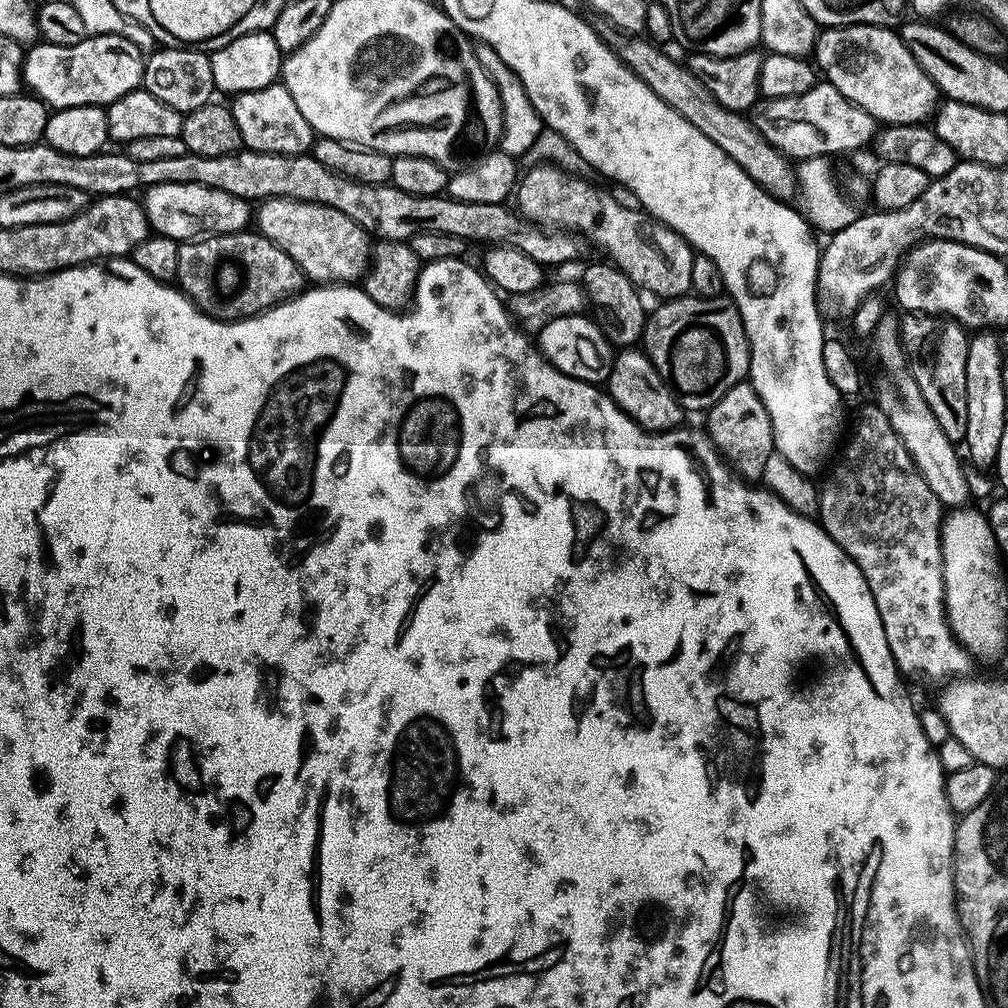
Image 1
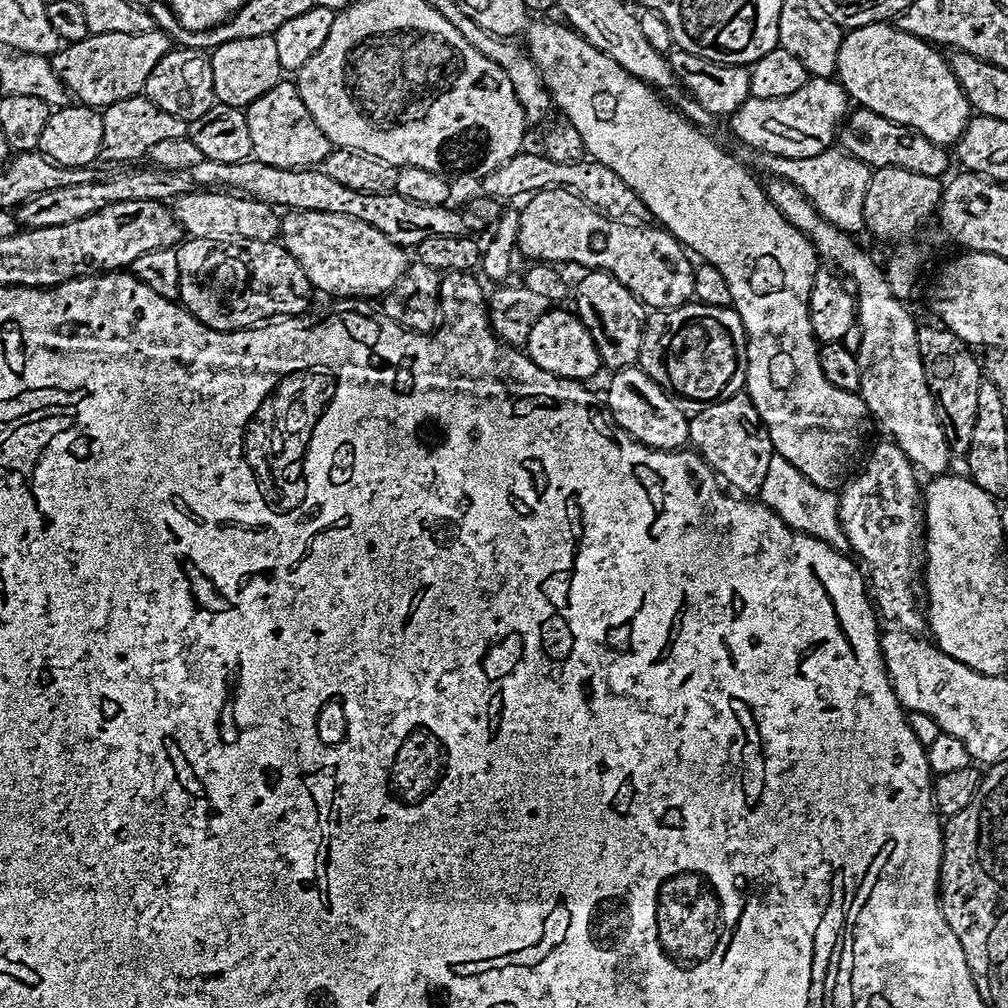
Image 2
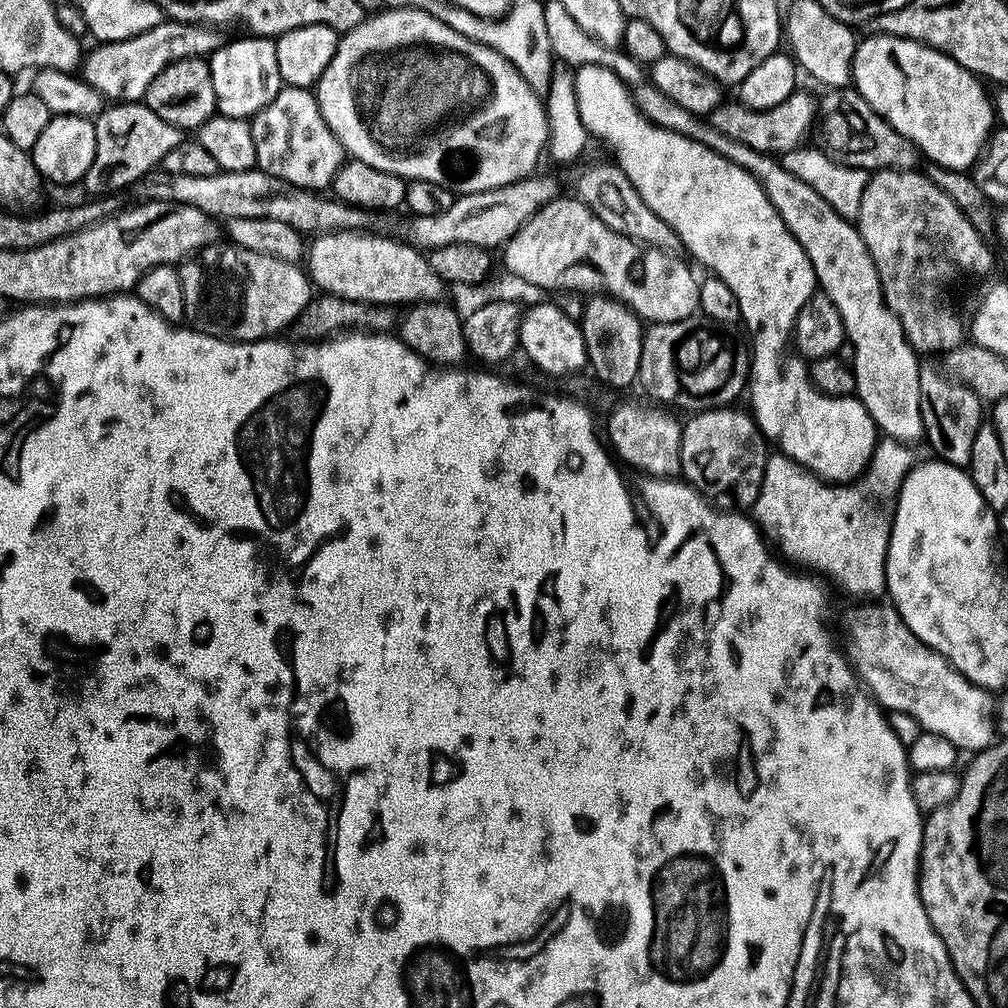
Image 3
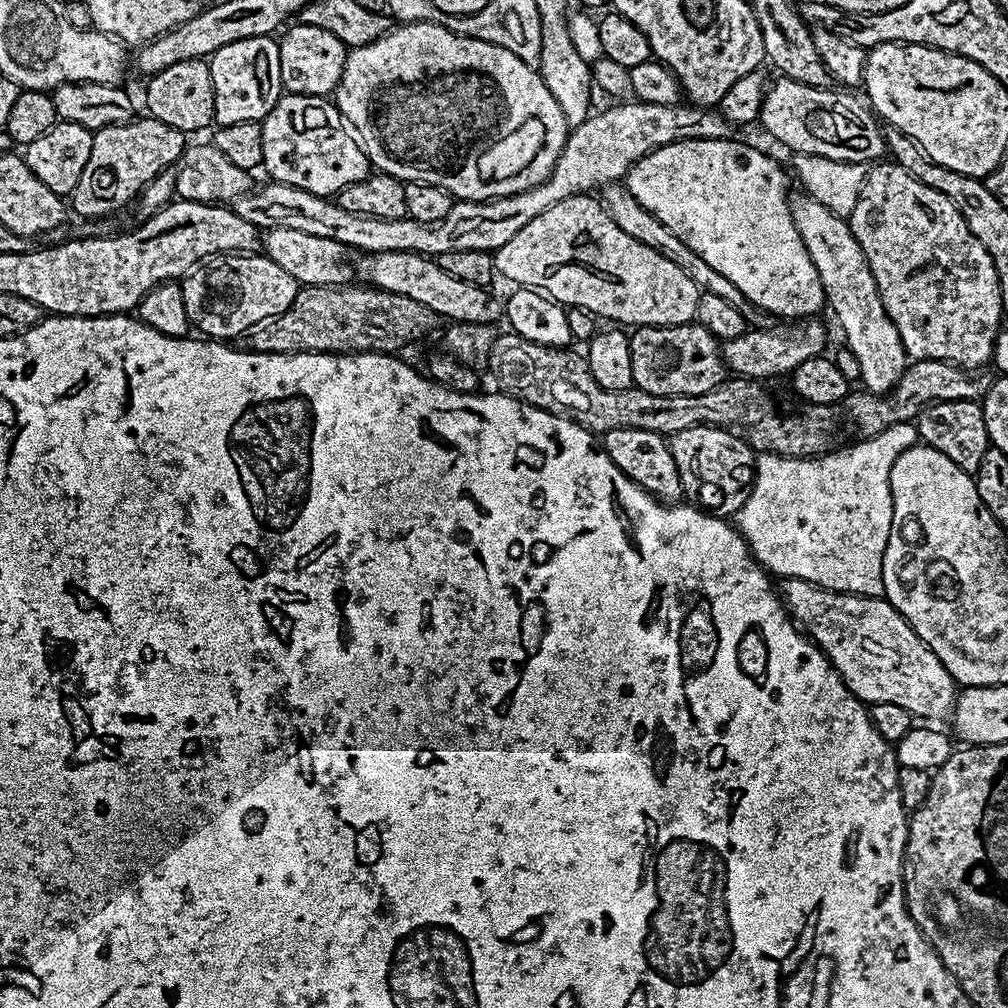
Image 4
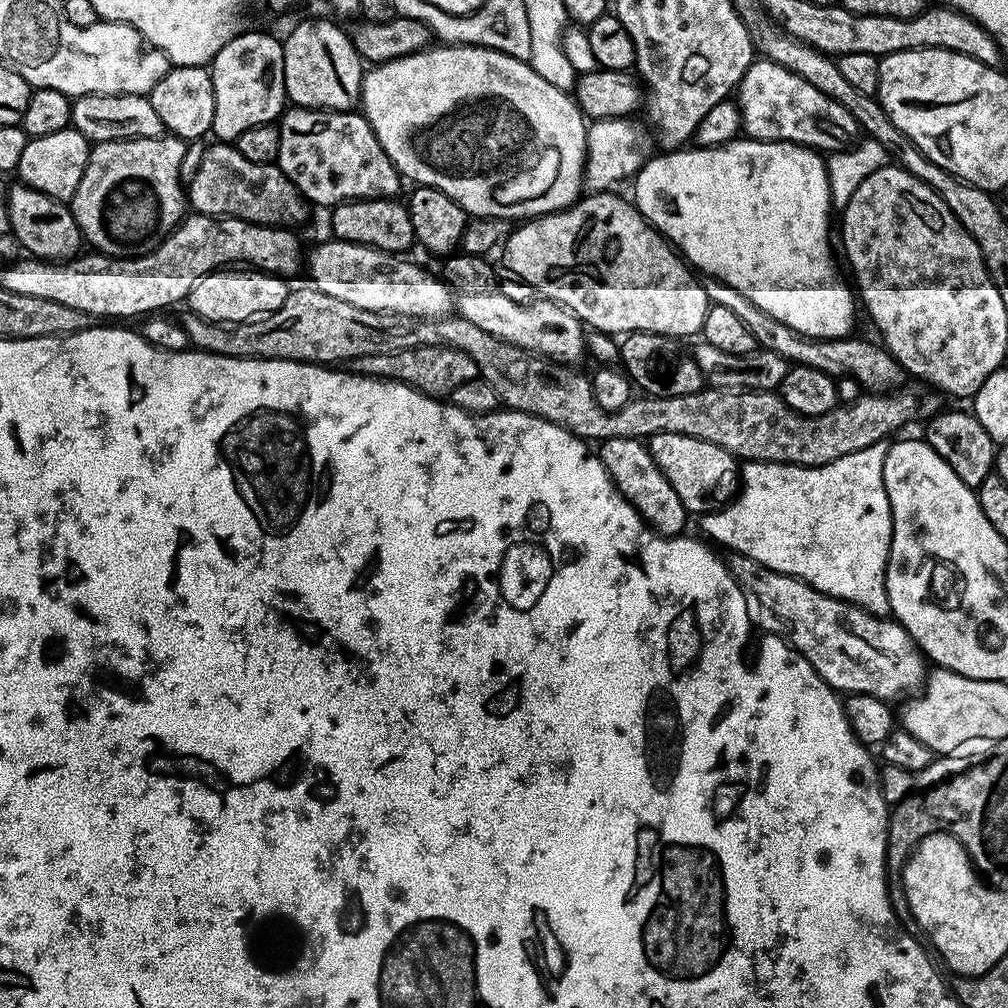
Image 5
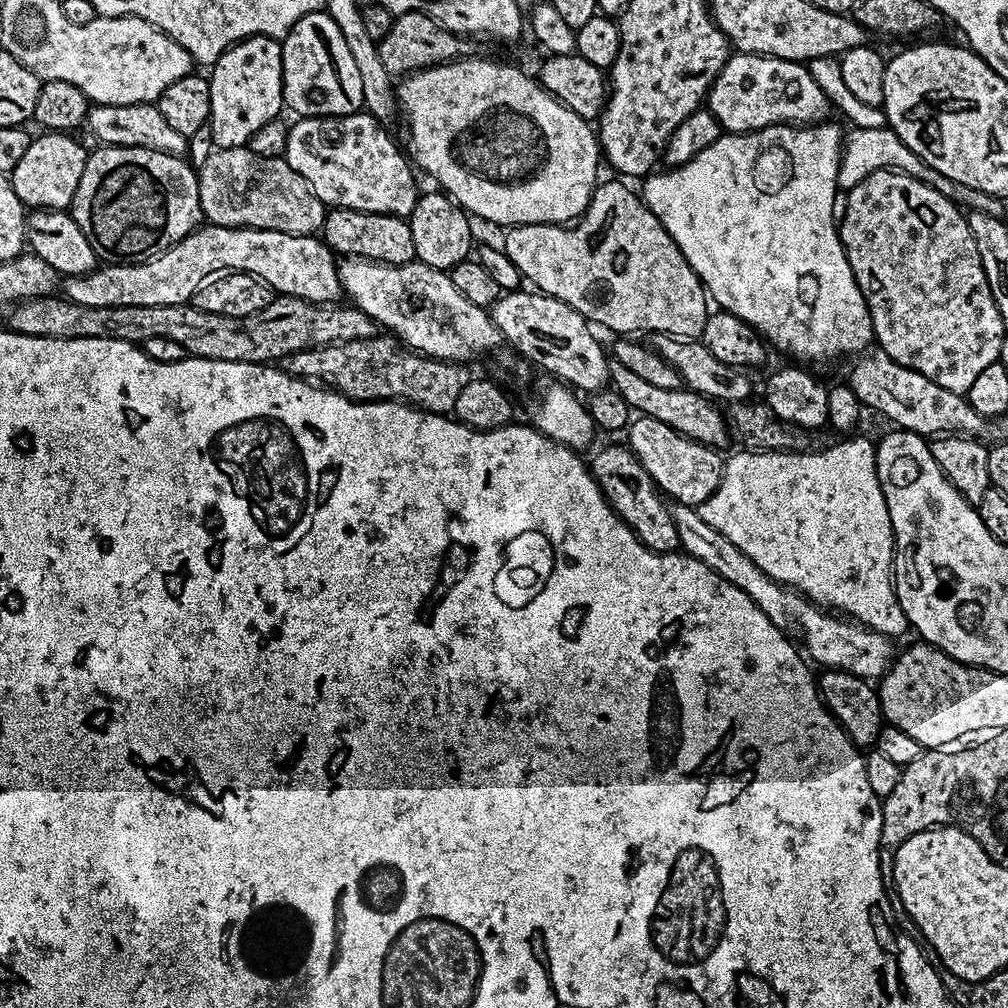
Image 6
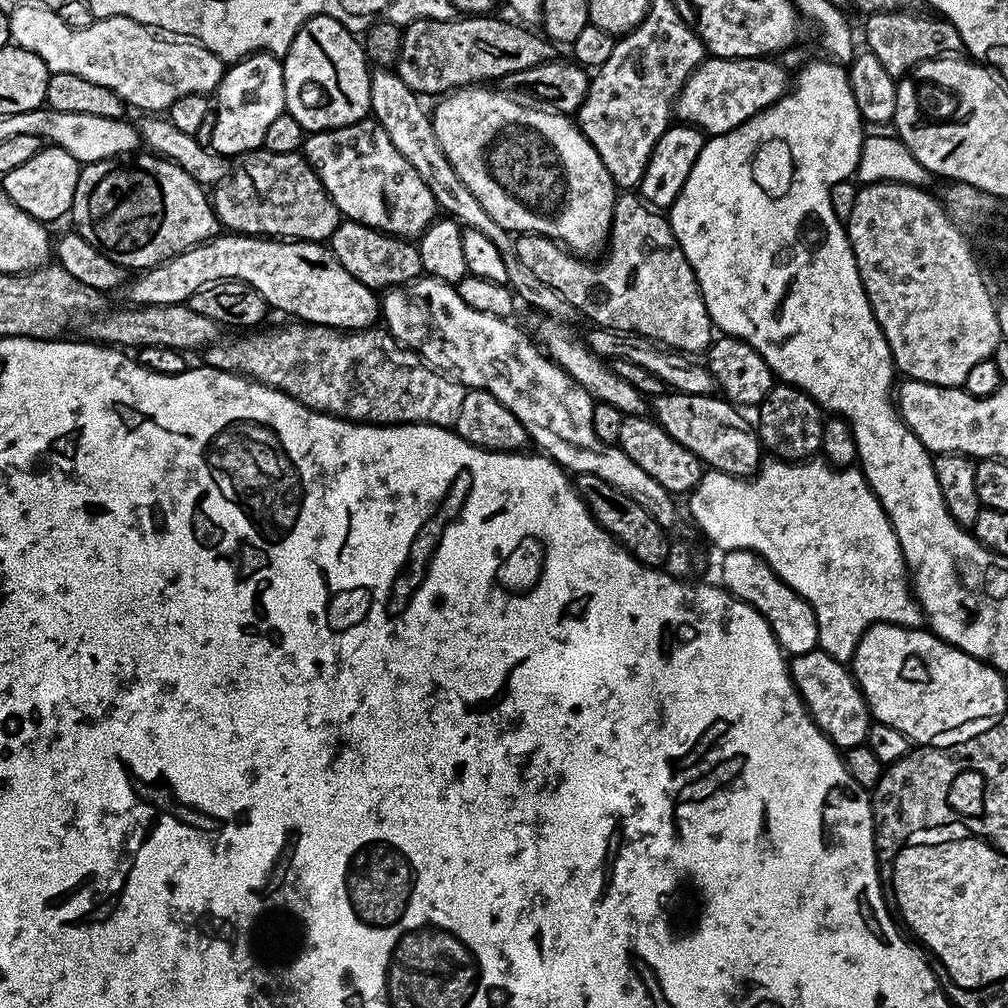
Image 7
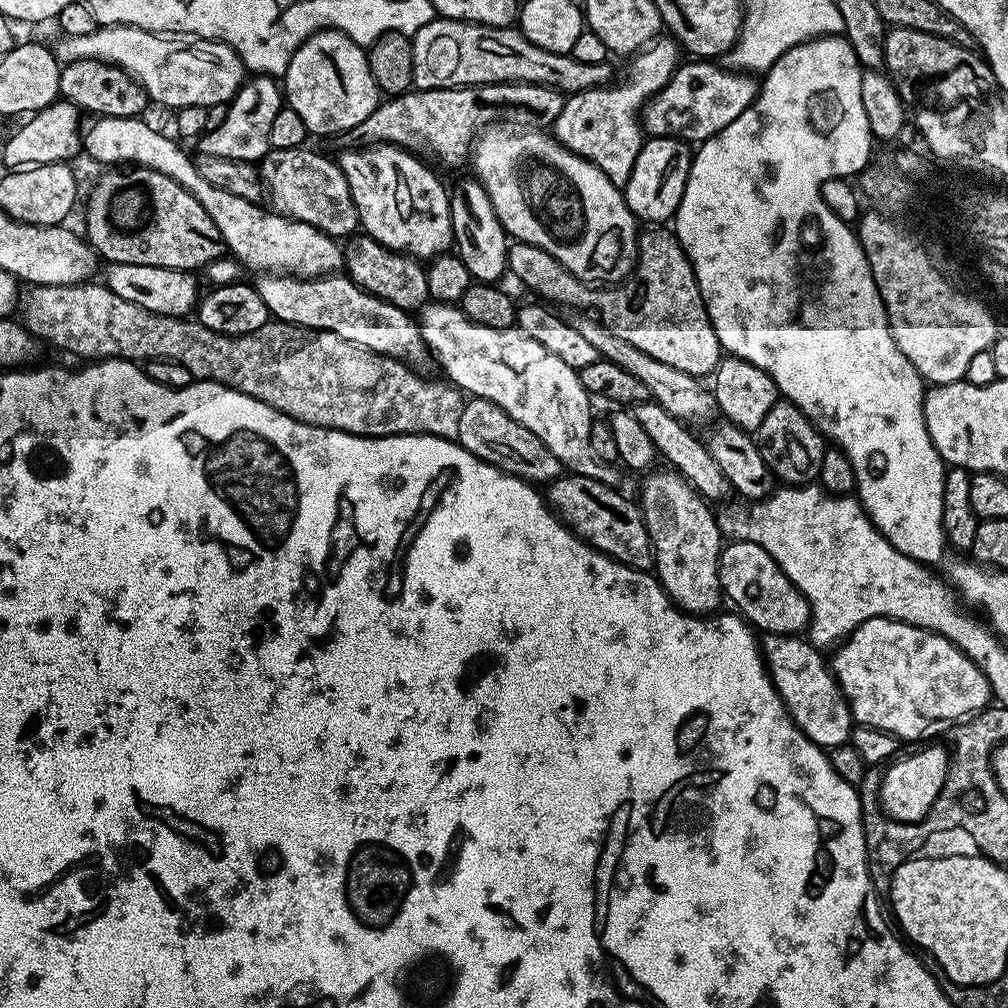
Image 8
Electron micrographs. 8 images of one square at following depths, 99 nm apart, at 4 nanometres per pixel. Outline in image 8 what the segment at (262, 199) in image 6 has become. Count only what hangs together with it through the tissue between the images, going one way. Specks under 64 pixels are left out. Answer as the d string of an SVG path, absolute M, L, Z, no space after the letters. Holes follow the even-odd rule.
M309 146L291 148L290 150L278 150L272 148L259 161L258 171L261 181L266 189L267 199L272 199L271 207L277 213L283 214L293 220L301 220L318 230L322 230L327 236L333 238L348 238L357 231L360 219L356 213L356 203L350 194L350 186L346 174L342 174L339 163L320 152L315 152Z

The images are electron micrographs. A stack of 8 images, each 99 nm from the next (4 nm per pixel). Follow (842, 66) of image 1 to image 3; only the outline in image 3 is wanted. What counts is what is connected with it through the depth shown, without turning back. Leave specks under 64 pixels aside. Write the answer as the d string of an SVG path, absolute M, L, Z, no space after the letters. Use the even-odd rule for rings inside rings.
M868 34L857 43L856 53L852 59L852 84L862 98L866 98L868 105L881 116L891 128L898 130L912 144L916 145L921 153L924 152L927 158L933 164L940 164L943 168L952 168L956 172L962 172L971 169L976 161L980 159L981 152L984 151L997 123L996 109L994 107L993 97L987 92L985 81L979 76L975 76L970 70L966 70L956 60L950 59L945 52L940 52L937 48L929 48L926 44L920 44L917 40L907 40L897 36L881 36L879 34Z

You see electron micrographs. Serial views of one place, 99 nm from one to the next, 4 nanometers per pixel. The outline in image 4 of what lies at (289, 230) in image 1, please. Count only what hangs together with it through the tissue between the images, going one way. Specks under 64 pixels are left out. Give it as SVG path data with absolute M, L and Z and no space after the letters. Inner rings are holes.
M377 252L367 257L368 265L364 272L368 275L367 283L380 289L381 292L402 294L430 306L445 321L457 324L491 324L501 319L502 302L485 288L470 286L470 282L458 282L450 278L446 270L436 265L435 259L421 256L419 252Z

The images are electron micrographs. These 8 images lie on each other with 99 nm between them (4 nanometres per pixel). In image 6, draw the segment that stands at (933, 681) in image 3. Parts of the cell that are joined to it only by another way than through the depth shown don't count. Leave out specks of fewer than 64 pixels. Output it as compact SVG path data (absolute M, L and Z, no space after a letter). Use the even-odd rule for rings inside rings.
M673 503L671 509L674 527L678 530L680 548L684 555L698 558L698 562L710 566L714 574L738 586L738 590L745 592L759 606L762 614L766 614L766 618L774 622L774 626L782 630L797 628L801 638L804 639L803 651L813 665L821 664L819 667L824 670L849 672L869 682L879 681L888 671L894 659L893 641L889 637L875 632L872 628L866 628L863 624L849 622L813 604L808 597L800 595L796 589L769 578L749 556L742 554L742 550L734 546L734 542L730 542L730 538L726 538L726 534L718 534L714 526L702 522L699 511L693 505Z

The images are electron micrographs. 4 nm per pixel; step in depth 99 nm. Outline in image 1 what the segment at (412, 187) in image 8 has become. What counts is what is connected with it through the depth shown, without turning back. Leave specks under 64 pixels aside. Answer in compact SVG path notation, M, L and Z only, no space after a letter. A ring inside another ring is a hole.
M277 82L259 90L239 93L233 100L236 101L231 101L230 104L232 117L234 122L238 122L240 142L247 151L302 156L311 149L314 143L314 133L310 122L306 122L306 118L302 118L302 110L298 110L298 106L294 106L294 102L290 98L290 90L286 90L283 83Z

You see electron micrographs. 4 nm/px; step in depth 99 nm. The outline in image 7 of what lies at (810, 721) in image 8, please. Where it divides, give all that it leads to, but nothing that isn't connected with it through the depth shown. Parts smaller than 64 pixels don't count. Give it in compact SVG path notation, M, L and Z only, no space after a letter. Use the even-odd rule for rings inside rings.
M815 650L791 657L790 671L812 720L827 734L831 744L835 744L837 749L847 750L861 747L867 741L870 723L868 703L845 661L835 660L830 658L830 654Z

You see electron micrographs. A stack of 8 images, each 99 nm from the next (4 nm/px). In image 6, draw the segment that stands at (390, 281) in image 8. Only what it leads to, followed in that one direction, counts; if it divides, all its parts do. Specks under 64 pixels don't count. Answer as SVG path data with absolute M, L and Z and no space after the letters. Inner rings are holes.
M333 208L324 217L322 239L340 258L372 260L375 264L411 264L416 260L414 234L402 216Z

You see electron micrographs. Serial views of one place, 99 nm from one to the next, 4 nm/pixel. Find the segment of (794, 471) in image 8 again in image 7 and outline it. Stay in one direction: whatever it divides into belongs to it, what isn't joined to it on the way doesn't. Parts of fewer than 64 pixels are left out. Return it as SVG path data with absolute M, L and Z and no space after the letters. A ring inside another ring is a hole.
M783 382L773 383L770 394L758 409L758 433L761 445L772 451L773 457L789 462L804 462L821 451L825 417L819 404L800 388Z

